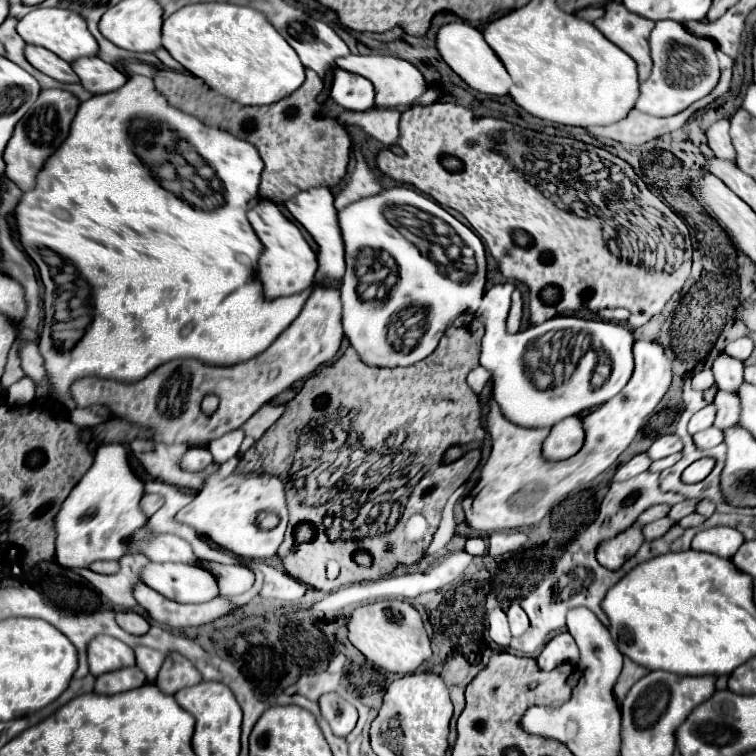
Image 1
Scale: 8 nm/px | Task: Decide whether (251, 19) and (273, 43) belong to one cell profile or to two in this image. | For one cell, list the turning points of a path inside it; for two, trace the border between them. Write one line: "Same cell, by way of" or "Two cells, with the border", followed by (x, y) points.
Same cell, by way of (259, 34)

